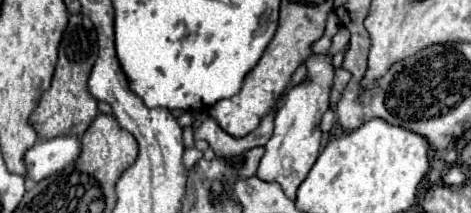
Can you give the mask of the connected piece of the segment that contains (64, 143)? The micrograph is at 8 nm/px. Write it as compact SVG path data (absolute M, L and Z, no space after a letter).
M76 137L44 139L32 145L24 155L26 179L40 181L48 175L64 169L80 153L80 141Z

